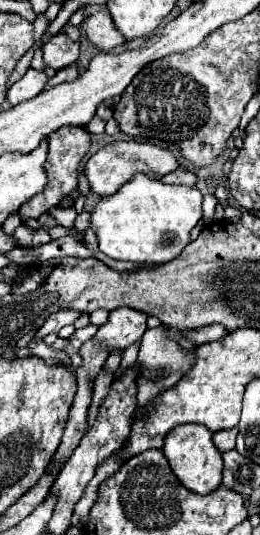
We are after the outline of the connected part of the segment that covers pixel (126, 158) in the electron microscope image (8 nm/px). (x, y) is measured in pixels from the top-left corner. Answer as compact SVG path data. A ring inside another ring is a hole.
M115 141L99 149L85 165L85 175L89 179L89 187L97 195L113 195L121 185L125 185L129 179L133 179L135 173L147 173L149 177L163 177L179 167L177 157L165 149L157 147L153 143L139 143L139 141Z

